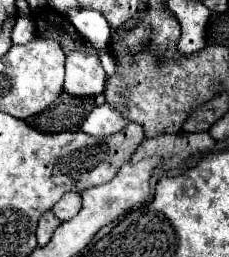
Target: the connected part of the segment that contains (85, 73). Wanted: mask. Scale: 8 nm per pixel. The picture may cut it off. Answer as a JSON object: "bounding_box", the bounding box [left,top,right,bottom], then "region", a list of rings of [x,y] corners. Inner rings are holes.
{"bounding_box":[64,51,106,97],"region":[[[72,51],[66,55],[64,91],[74,97],[94,97],[104,91],[106,71],[94,53]]]}

